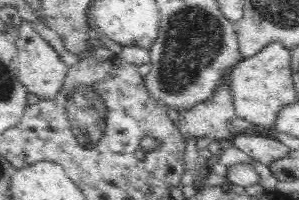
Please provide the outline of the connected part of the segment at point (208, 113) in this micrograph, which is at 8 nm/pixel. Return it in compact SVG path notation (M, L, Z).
M226 83L209 101L197 104L193 109L179 111L176 124L187 140L211 135L213 140L221 141L234 136L228 130L228 122L235 114L230 84Z

